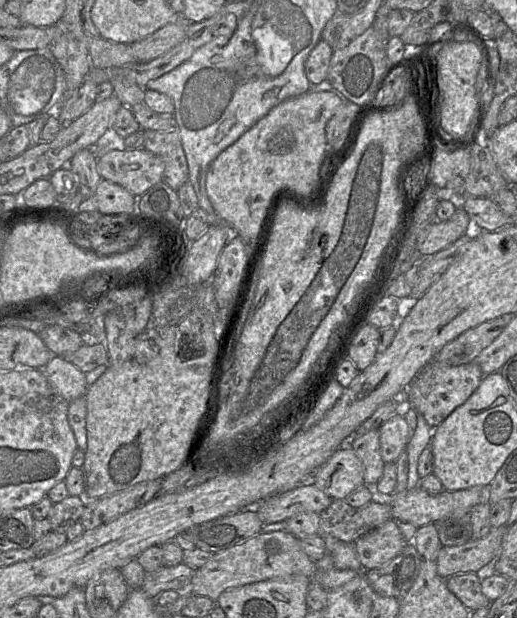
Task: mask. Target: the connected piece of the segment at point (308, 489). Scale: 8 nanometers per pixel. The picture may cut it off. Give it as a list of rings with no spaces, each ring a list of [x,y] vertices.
[[[314,485],[297,487],[285,493],[271,496],[244,510],[256,512],[264,524],[278,523],[302,512],[320,514],[332,499]]]

